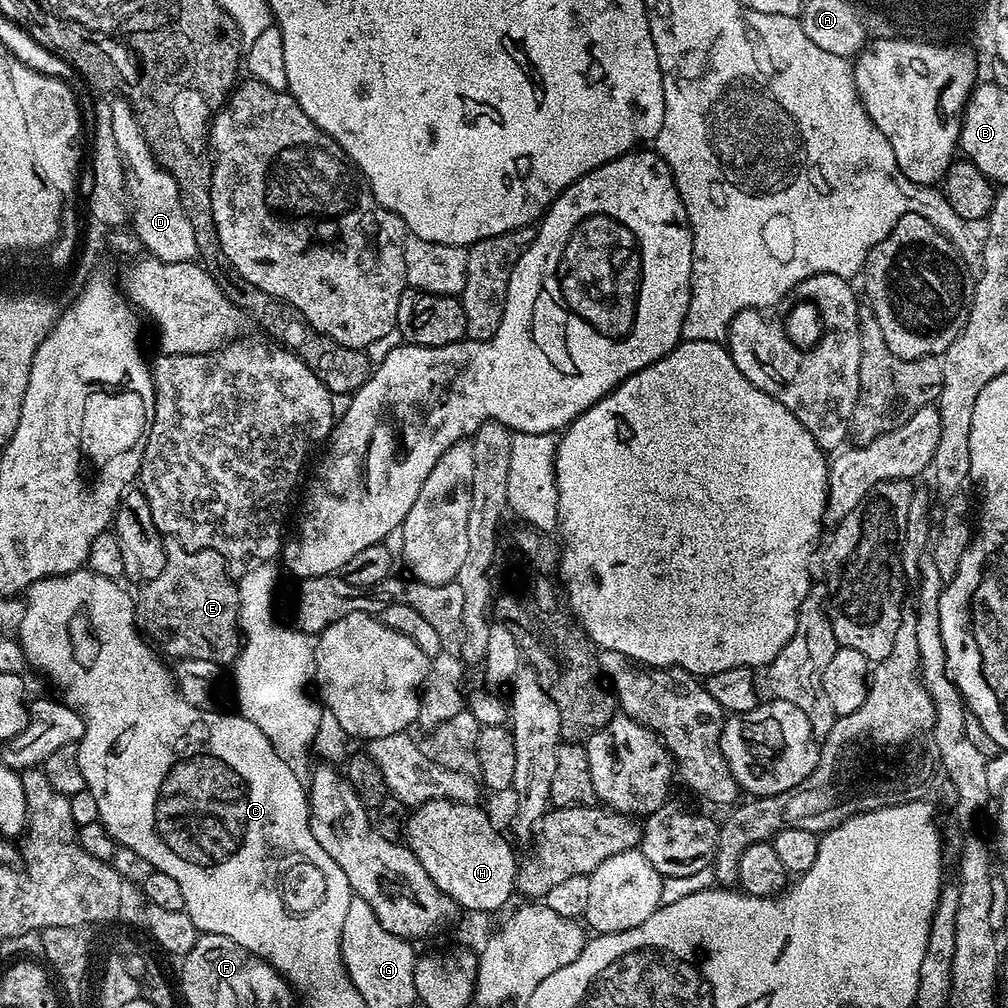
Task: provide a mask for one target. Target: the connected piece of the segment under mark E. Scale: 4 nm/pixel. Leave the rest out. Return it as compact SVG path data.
M165 539L164 549L166 550L166 566L162 566L162 574L158 574L158 578L147 581L141 587L144 589L140 593L137 591L134 596L136 601L136 623L142 629L143 635L151 638L154 641L155 647L161 653L169 652L170 655L176 656L175 659L177 661L205 660L206 662L214 662L221 666L227 666L227 664L228 666L235 665L236 657L240 655L242 647L242 633L240 631L240 589L232 573L229 572L228 566L222 558L222 554L218 554L217 552L192 552L188 548L182 547L177 540L169 539Z

